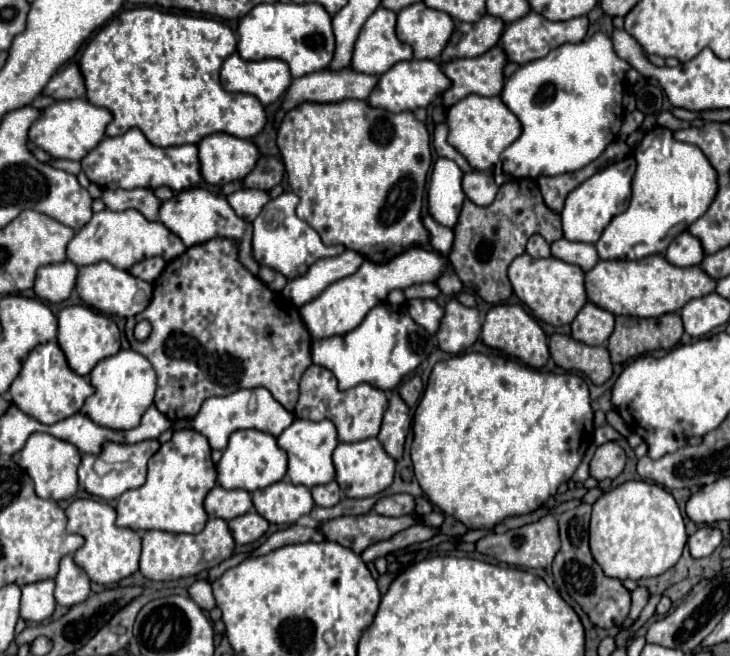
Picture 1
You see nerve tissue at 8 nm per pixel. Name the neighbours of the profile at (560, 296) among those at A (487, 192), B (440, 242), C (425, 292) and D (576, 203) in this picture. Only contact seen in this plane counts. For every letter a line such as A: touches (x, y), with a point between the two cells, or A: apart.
A: apart
B: apart
C: apart
D: apart

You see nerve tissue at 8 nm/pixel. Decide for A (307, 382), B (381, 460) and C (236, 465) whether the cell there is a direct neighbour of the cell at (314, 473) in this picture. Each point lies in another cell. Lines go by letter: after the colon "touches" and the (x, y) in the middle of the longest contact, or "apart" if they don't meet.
A: touches (322, 420)
B: touches (332, 461)
C: touches (285, 454)

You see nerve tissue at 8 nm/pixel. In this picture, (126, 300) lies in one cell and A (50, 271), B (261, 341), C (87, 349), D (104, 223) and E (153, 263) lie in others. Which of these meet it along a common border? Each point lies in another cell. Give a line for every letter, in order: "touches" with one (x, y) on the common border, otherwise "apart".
A: touches (75, 279)
B: touches (146, 306)
C: touches (98, 310)
D: touches (107, 262)
E: touches (139, 278)

